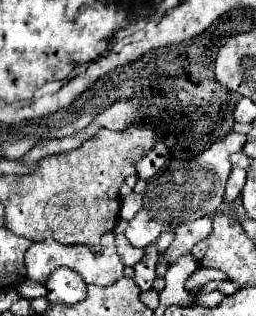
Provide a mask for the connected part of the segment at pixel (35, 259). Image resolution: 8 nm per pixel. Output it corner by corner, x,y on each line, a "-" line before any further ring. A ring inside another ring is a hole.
113,233
105,235
103,251
99,255
95,255
85,245
61,245
55,239
45,239
41,243
33,243
29,247
29,251
25,253
25,267
27,267
27,279
37,281
37,283
45,283
49,279
51,271
57,267
69,267
69,269
77,271
85,283
93,283
93,285
109,285
109,283
115,283
123,275
123,263
117,255

